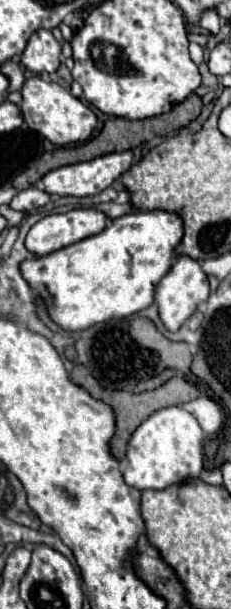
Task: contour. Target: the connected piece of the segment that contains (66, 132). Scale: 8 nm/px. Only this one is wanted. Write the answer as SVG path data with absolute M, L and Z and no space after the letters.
M40 75L26 79L22 89L22 117L28 127L54 145L70 145L70 143L84 143L92 137L96 129L96 115L90 107L86 107L80 99L76 99L68 89L58 85L56 81L44 81Z

